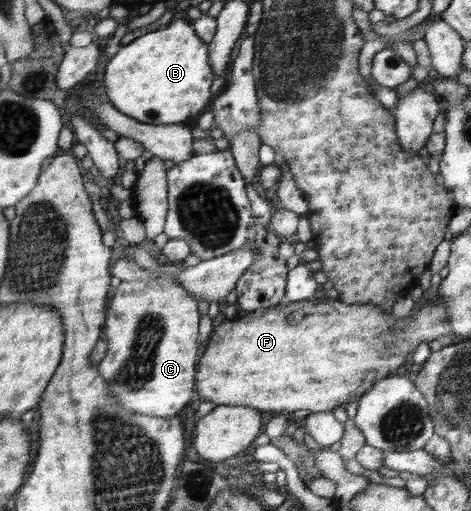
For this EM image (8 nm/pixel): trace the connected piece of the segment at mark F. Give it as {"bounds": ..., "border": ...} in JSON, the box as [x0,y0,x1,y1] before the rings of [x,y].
{"bounds":[195,296,454,416],"border":[[[438,296],[435,300],[427,302],[427,304],[421,307],[421,310],[414,312],[411,311],[410,315],[406,318],[395,318],[391,313],[383,313],[379,308],[375,306],[363,306],[359,304],[349,305],[339,300],[332,300],[324,298],[323,300],[308,299],[305,301],[291,302],[287,305],[278,305],[273,308],[267,308],[265,310],[255,310],[254,312],[242,313],[232,319],[231,321],[226,319],[219,319],[216,322],[213,332],[204,347],[203,358],[199,358],[199,374],[195,374],[195,392],[197,392],[197,401],[209,401],[213,404],[219,405],[233,405],[233,406],[251,406],[251,408],[264,410],[269,414],[271,413],[287,413],[293,416],[293,412],[296,410],[307,409],[312,413],[319,411],[332,411],[335,407],[339,407],[345,402],[351,402],[359,400],[359,397],[363,396],[363,393],[369,391],[375,382],[381,380],[396,372],[401,365],[405,362],[409,353],[413,354],[418,345],[422,342],[429,342],[441,338],[441,336],[454,336],[451,333],[451,326],[449,326],[449,320],[446,317],[446,311],[444,310],[444,301],[439,299]]]}

